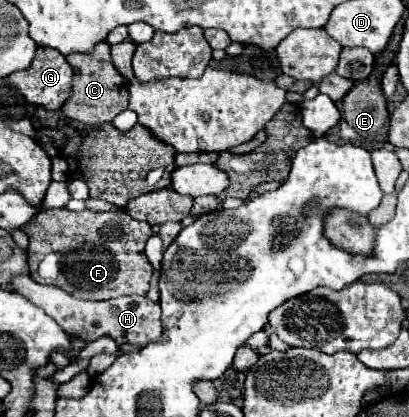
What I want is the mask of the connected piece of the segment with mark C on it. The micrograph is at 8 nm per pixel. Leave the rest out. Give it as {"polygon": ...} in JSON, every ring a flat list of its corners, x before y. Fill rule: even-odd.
{"polygon":[[99,42,89,54,73,52,65,58,73,68,73,90,67,102,63,104,63,112,69,118,79,120,83,124,103,124,111,122,119,112,127,108,127,80,115,70,107,42]]}

